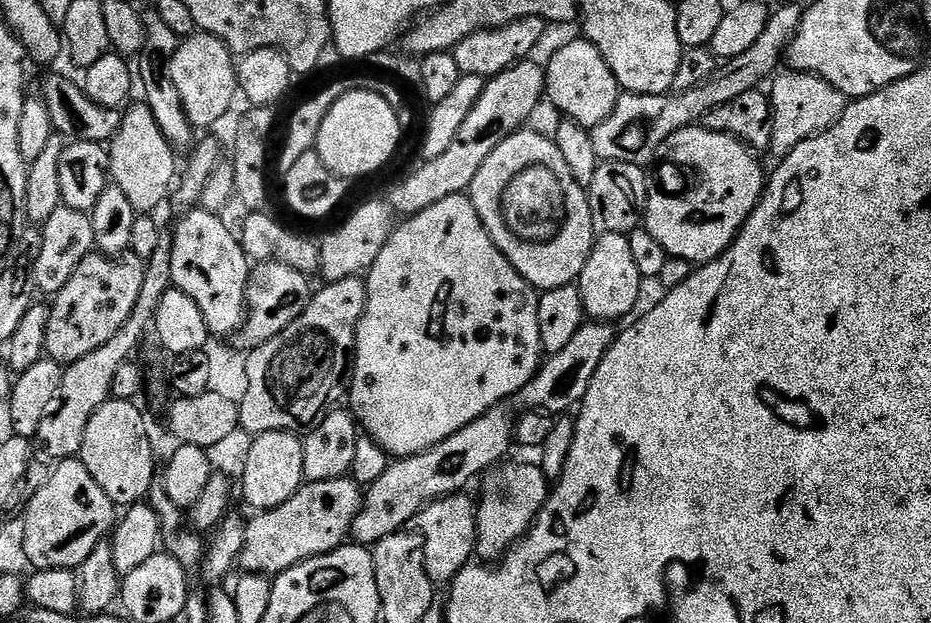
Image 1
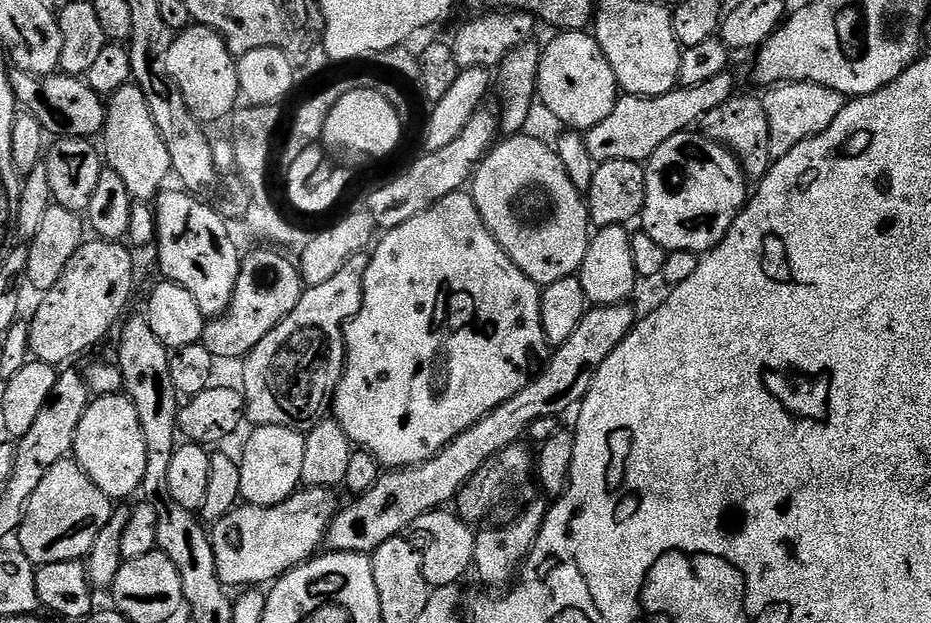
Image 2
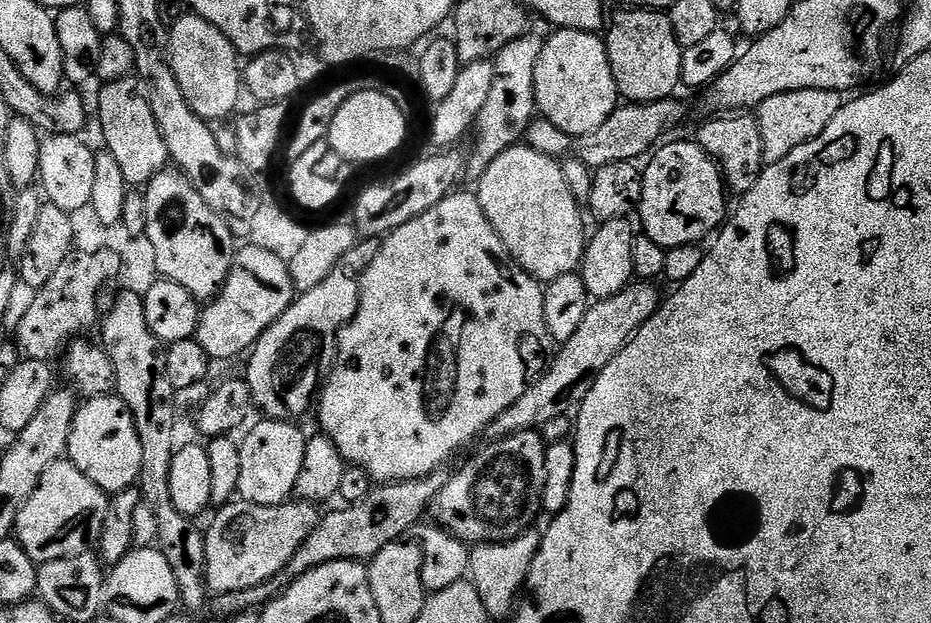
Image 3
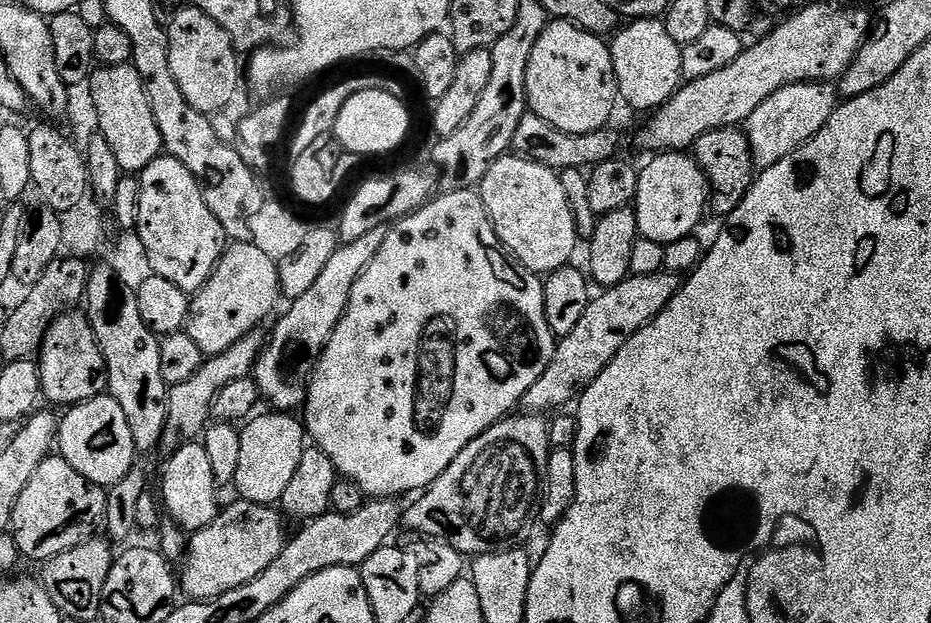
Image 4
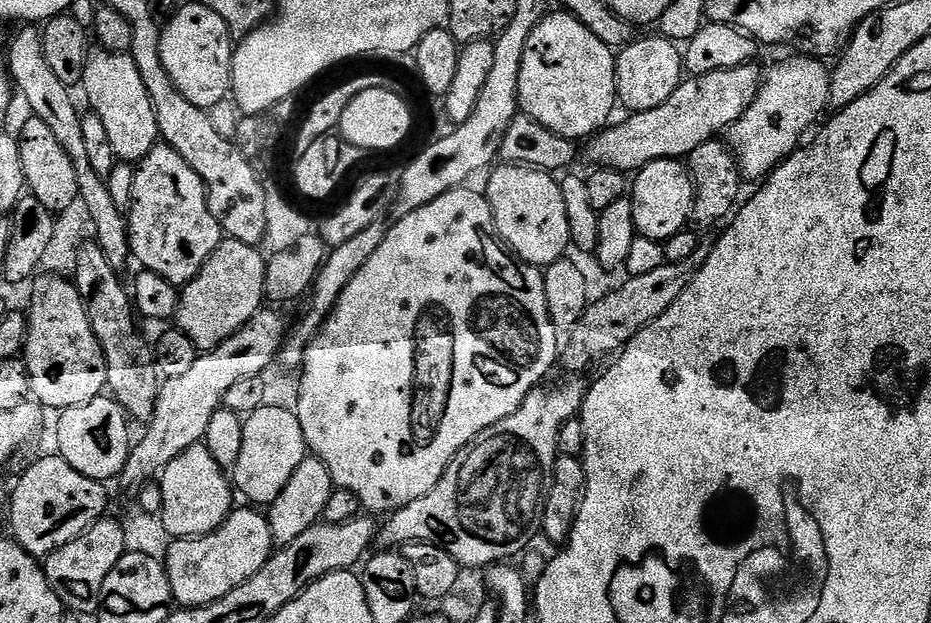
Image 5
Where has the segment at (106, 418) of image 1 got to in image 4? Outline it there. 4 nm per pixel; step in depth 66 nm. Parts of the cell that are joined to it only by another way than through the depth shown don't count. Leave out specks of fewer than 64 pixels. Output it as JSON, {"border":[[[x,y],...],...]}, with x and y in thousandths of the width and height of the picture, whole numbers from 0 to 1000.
{"border":[[[103,636],[99,642],[89,642],[87,648],[76,650],[70,668],[63,669],[64,698],[62,726],[69,734],[88,767],[101,774],[110,785],[131,774],[147,743],[148,727],[144,716],[144,697],[140,697],[140,682],[135,679],[135,665],[121,636]]]}

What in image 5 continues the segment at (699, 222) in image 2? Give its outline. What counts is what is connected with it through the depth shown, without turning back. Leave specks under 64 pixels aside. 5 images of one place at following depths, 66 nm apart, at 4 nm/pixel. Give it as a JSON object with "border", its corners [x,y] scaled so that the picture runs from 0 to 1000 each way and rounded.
{"border":[[[704,257],[682,278],[677,295],[677,319],[684,374],[712,388],[740,364],[748,323],[748,295],[743,278],[730,257]]]}

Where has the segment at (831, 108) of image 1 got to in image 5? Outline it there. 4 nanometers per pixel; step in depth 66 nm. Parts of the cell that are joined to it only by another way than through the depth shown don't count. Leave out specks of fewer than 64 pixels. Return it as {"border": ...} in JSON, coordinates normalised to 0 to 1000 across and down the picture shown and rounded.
{"border":[[[864,87],[856,88],[856,91],[856,96],[846,96],[843,103],[836,104],[826,122],[824,117],[820,124],[810,164],[806,164],[806,170],[797,183],[797,189],[793,189],[793,196],[788,196],[780,213],[781,230],[791,249],[791,257],[795,263],[795,281],[800,291],[820,291],[841,257],[845,257],[856,238],[860,236],[868,204],[884,183],[885,173],[890,172],[890,111],[888,108],[885,111],[881,104],[884,101],[880,95],[869,93]]]}

